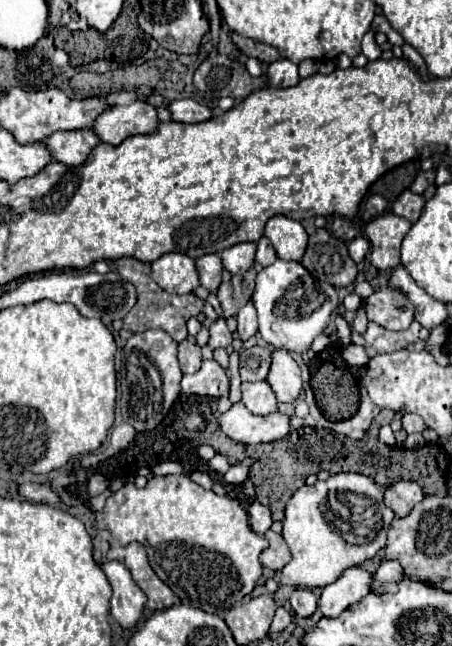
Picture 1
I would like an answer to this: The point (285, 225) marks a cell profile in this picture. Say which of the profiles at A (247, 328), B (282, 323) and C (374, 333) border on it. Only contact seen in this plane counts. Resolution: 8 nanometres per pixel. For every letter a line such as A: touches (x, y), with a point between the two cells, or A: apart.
A: apart
B: touches (288, 260)
C: apart

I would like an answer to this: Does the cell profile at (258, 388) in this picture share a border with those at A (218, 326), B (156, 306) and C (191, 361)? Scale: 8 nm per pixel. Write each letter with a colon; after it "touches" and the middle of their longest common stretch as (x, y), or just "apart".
A: apart
B: apart
C: apart

